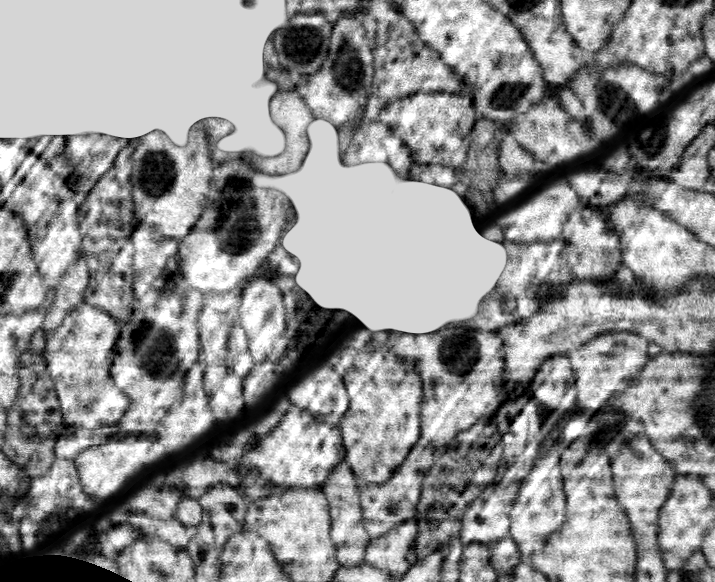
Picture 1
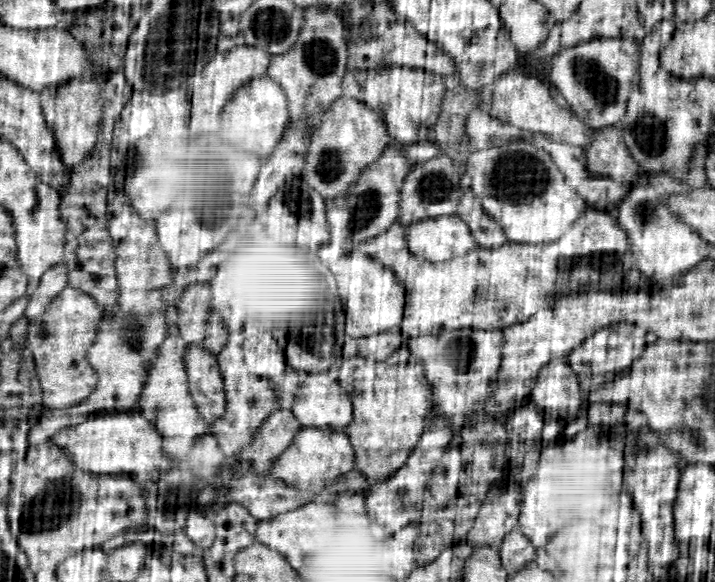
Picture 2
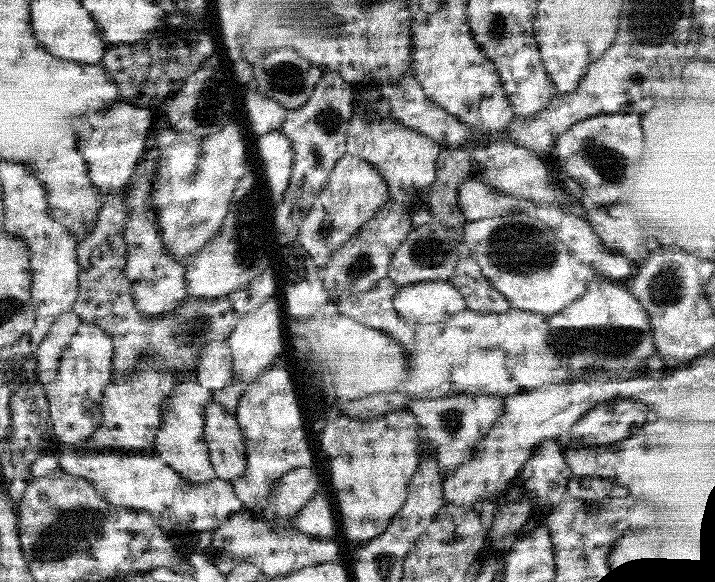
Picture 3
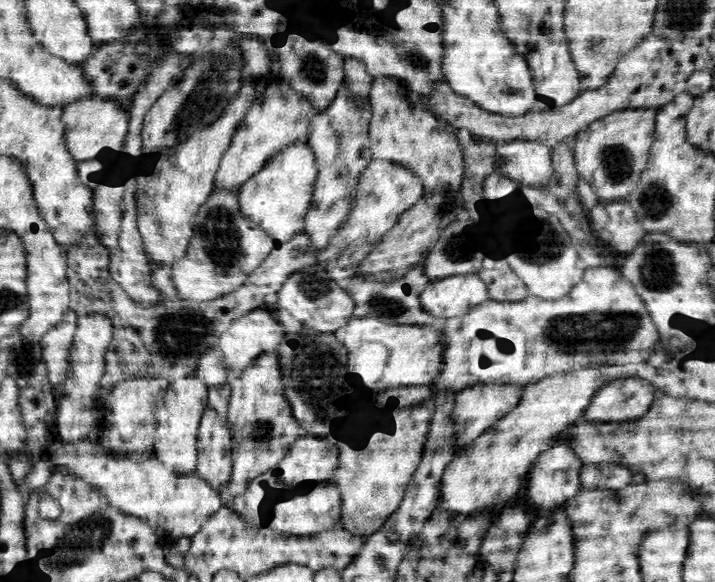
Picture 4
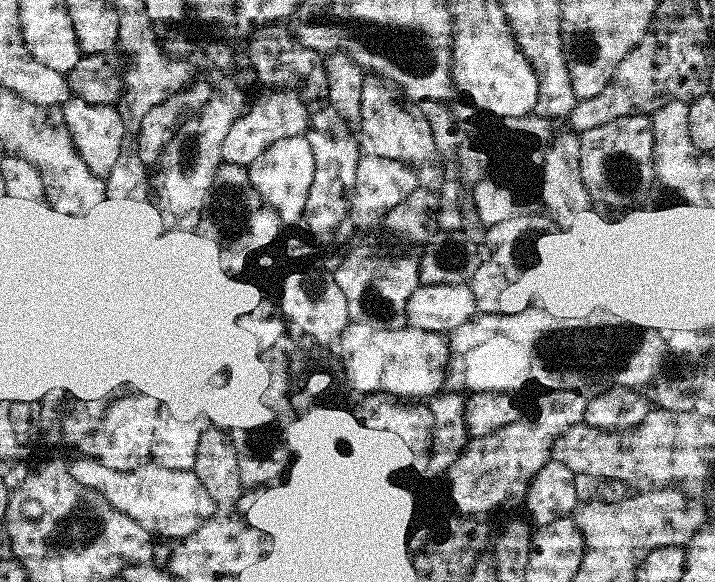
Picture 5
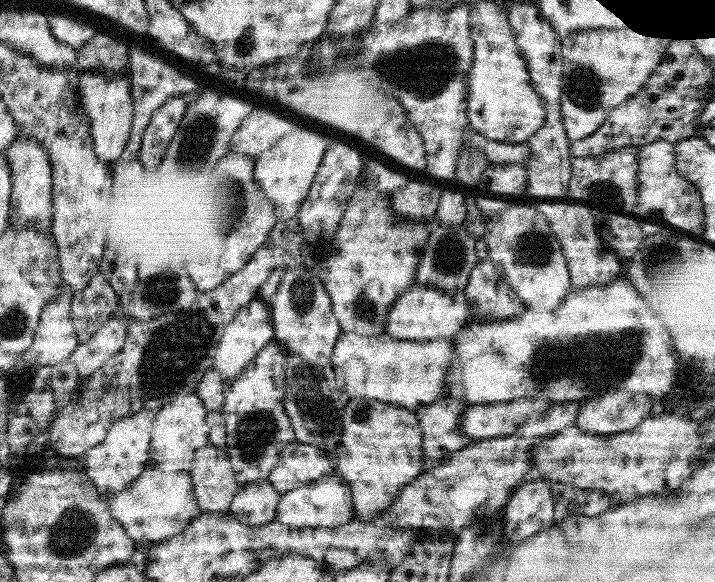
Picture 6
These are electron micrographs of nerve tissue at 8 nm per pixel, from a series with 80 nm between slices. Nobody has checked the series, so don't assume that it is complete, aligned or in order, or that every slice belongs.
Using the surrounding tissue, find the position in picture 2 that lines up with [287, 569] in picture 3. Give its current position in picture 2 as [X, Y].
[274, 517]

